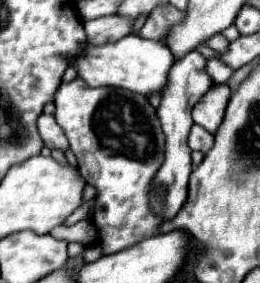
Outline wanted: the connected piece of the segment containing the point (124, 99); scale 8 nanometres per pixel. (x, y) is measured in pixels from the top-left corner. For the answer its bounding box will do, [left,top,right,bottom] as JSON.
[54,78,164,254]

